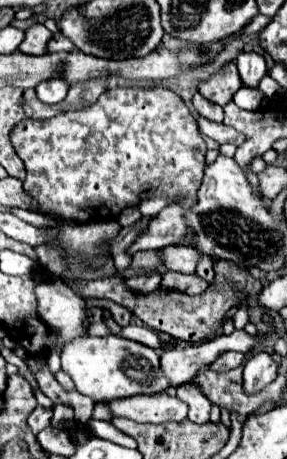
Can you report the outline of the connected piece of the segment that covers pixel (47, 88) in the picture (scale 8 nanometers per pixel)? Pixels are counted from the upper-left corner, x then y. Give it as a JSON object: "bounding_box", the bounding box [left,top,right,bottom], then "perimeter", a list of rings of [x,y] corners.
{"bounding_box":[37,78,67,104],"perimeter":[[[55,78],[55,80],[49,80],[49,82],[41,82],[37,88],[37,98],[45,104],[57,104],[61,102],[65,96],[67,96],[67,82],[63,78]]]}

